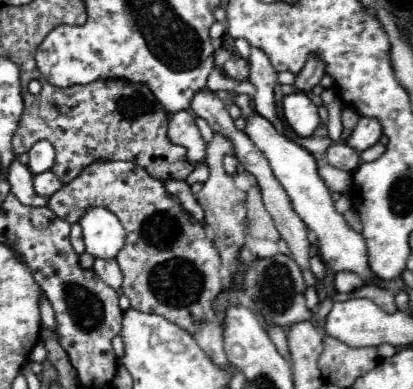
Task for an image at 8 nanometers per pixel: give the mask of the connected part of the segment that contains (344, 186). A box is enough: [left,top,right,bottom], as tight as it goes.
[319,160,351,192]

